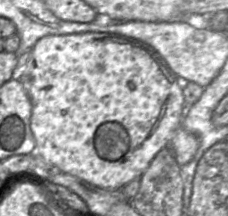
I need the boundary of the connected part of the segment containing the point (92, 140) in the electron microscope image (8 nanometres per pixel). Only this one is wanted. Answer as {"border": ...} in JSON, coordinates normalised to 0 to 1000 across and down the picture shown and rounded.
{"border":[[[368,148],[285,162],[206,162],[175,176],[145,222],[105,315],[75,338],[140,481],[132,597],[158,657],[158,713],[250,769],[276,801],[325,810],[425,866],[531,880],[588,824],[618,819],[680,718],[741,676],[768,606],[794,583],[816,514],[798,380],[754,333],[719,269],[649,204],[522,157]]]}

